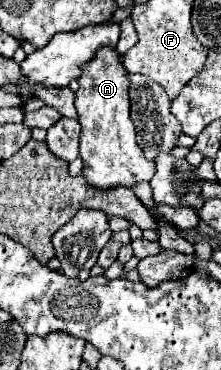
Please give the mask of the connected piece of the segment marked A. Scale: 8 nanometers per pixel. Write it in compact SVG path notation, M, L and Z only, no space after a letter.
M98 48L94 60L82 68L78 84L80 88L76 90L76 110L82 126L80 156L84 160L82 176L86 182L100 190L116 186L132 188L142 180L148 182L154 176L154 162L144 156L136 142L128 100L130 80L116 48Z

